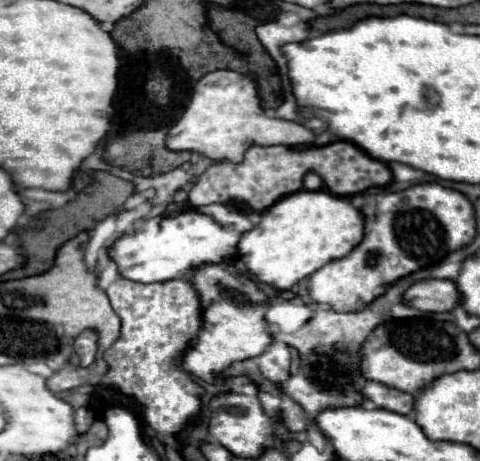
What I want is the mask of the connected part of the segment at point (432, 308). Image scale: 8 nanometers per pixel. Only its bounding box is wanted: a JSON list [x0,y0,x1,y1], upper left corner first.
[404,279,462,313]

